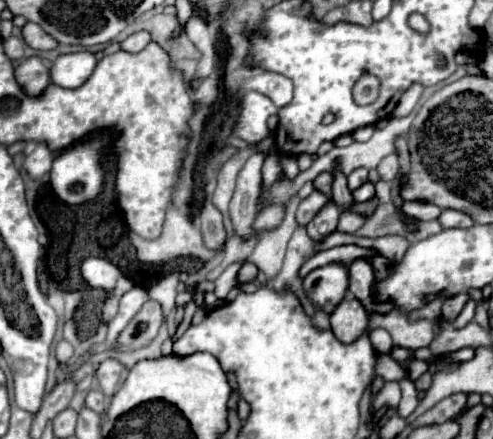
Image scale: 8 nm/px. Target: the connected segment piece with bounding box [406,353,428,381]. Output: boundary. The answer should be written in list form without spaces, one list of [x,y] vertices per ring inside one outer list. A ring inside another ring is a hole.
[[[410,353],[408,355],[408,371],[410,371],[410,377],[412,377],[412,381],[416,381],[424,371],[428,371],[428,365],[424,363],[424,361],[420,361],[420,359],[416,359],[414,357],[414,353]]]

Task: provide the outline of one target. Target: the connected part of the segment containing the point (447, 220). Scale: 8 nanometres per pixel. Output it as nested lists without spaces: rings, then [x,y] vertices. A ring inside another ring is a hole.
[[[444,209],[442,215],[438,217],[438,221],[444,229],[448,229],[448,227],[472,227],[474,225],[472,217],[468,217],[462,211],[454,211],[454,209]]]

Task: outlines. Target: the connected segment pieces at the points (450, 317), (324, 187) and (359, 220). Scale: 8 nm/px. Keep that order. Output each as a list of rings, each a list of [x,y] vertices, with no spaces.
[[[458,293],[454,297],[444,299],[444,303],[442,303],[442,323],[452,323],[458,317],[458,313],[462,311],[462,307],[466,305],[468,299],[470,299],[468,293]]]
[[[320,173],[316,179],[314,179],[314,187],[326,195],[330,195],[330,189],[332,189],[332,181],[334,181],[334,175],[332,173]]]
[[[342,211],[340,223],[338,223],[338,231],[354,233],[354,231],[358,231],[364,225],[364,221],[366,221],[366,217],[362,217],[362,215],[356,215],[352,211]]]

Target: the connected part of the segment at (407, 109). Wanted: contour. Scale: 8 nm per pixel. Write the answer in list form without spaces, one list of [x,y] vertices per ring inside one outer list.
[[[412,85],[412,87],[402,95],[402,99],[398,101],[392,117],[406,117],[406,115],[410,115],[410,113],[414,111],[420,95],[422,95],[422,87],[420,87],[420,85]]]

